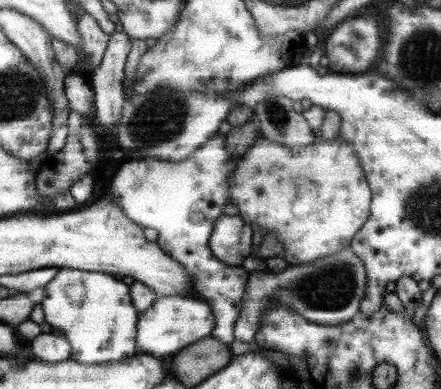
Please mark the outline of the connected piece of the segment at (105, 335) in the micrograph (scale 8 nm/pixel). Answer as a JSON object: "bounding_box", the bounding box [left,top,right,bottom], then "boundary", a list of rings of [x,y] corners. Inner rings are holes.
{"bounding_box":[41,268,139,364],"boundary":[[[59,268],[56,276],[45,286],[41,303],[46,314],[45,321],[53,327],[53,331],[64,334],[71,341],[72,360],[80,364],[116,364],[130,362],[138,353],[139,314],[132,305],[130,286],[121,277],[105,272]],[[82,283],[86,298],[82,305],[74,305],[66,296],[66,288],[69,284]]]}

